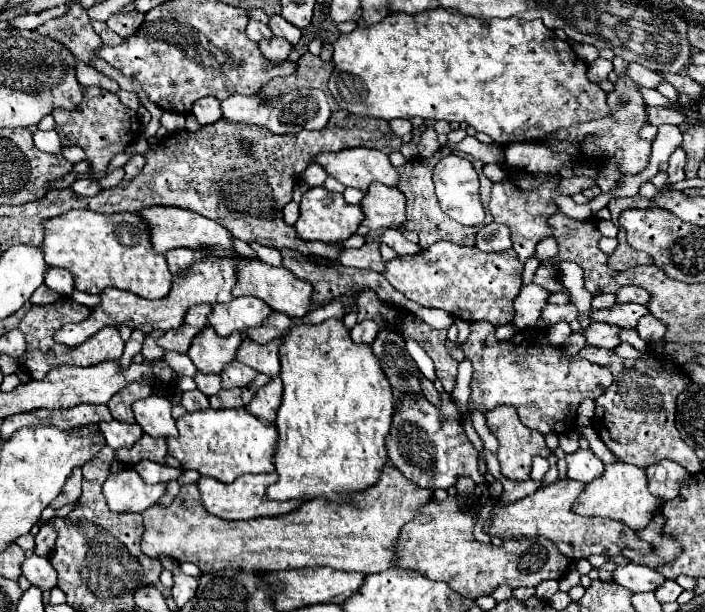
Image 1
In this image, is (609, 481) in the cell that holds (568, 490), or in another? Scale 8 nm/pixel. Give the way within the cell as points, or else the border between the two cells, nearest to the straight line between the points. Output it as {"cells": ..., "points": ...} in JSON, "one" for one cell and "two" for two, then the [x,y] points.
{"cells":"two","points":[[587,484],[587,487],[576,498],[573,505],[575,513],[587,517],[602,517],[622,521],[625,525],[628,525],[628,528],[636,532]]}

